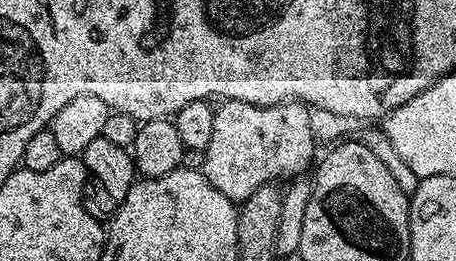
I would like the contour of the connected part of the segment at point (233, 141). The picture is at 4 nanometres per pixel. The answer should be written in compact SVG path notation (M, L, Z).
M235 99L219 102L212 121L212 141L208 141L208 149L201 156L202 174L224 193L224 197L235 201L252 197L256 189L269 183L301 176L305 172L302 170L306 166L309 168L316 159L310 111L311 108L301 101L277 103L271 107Z

